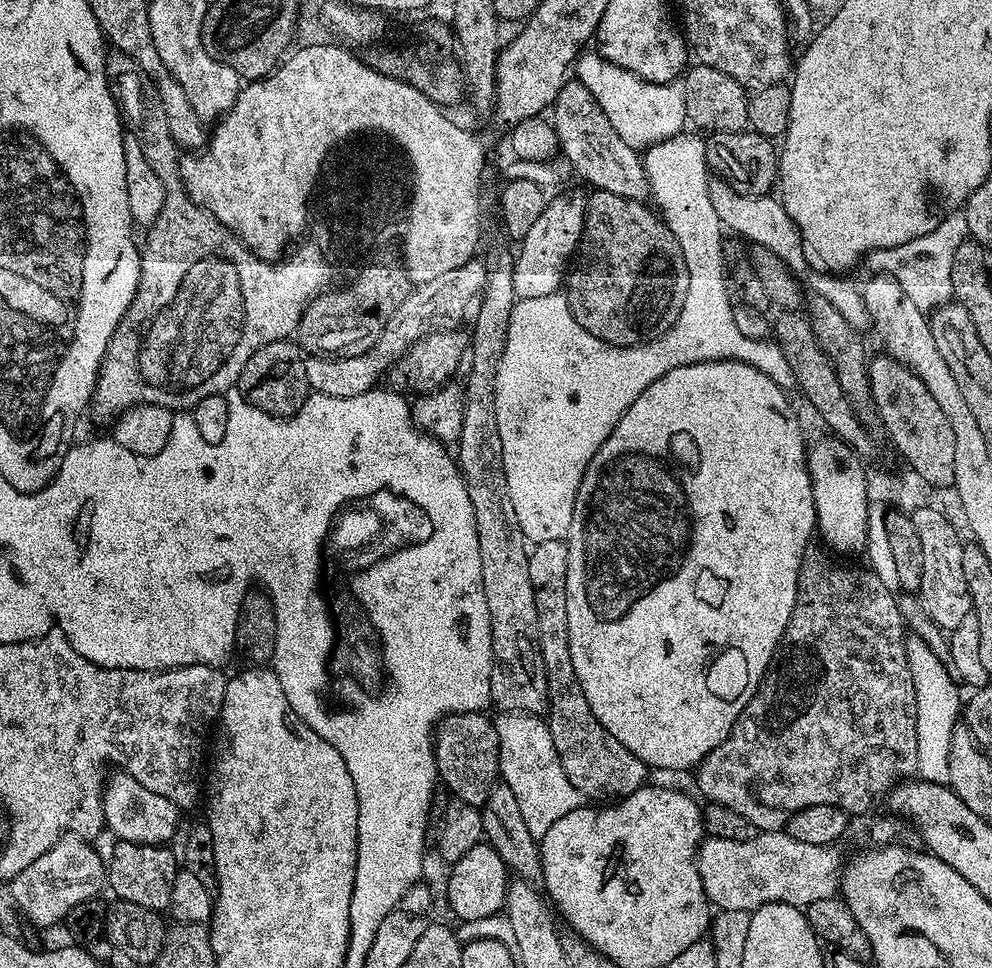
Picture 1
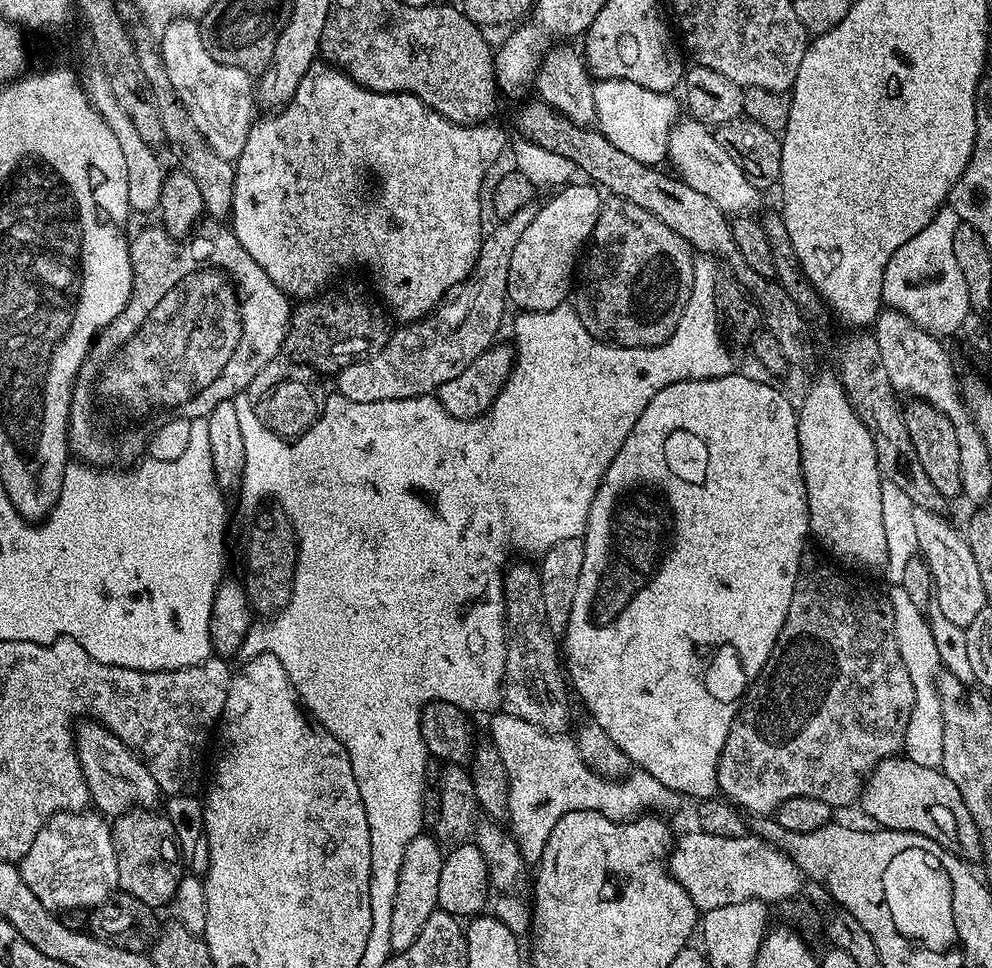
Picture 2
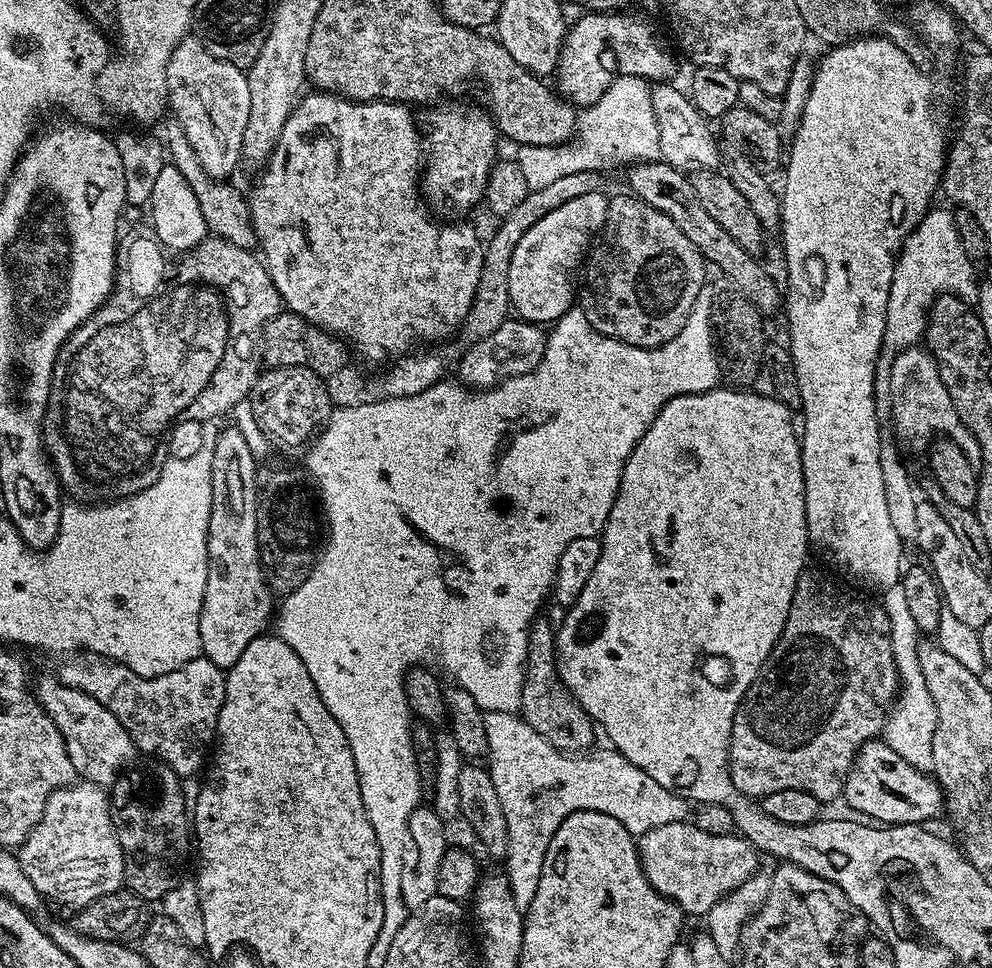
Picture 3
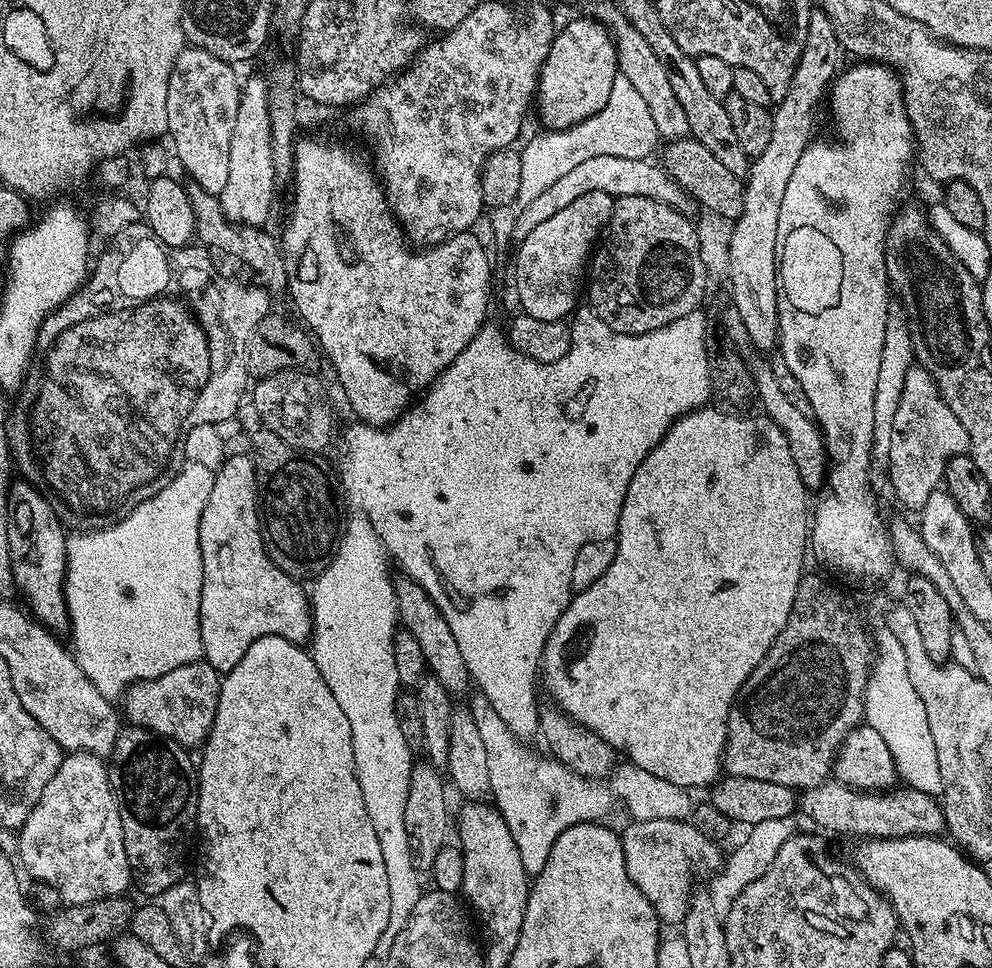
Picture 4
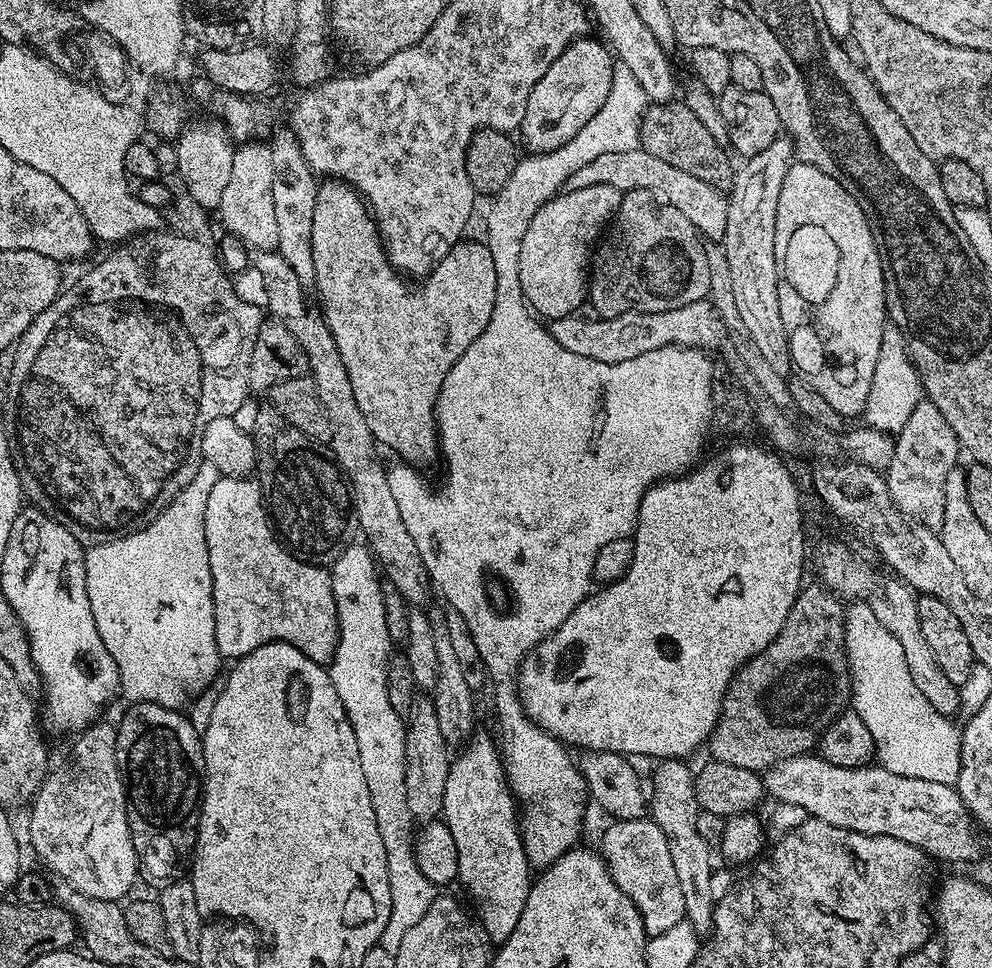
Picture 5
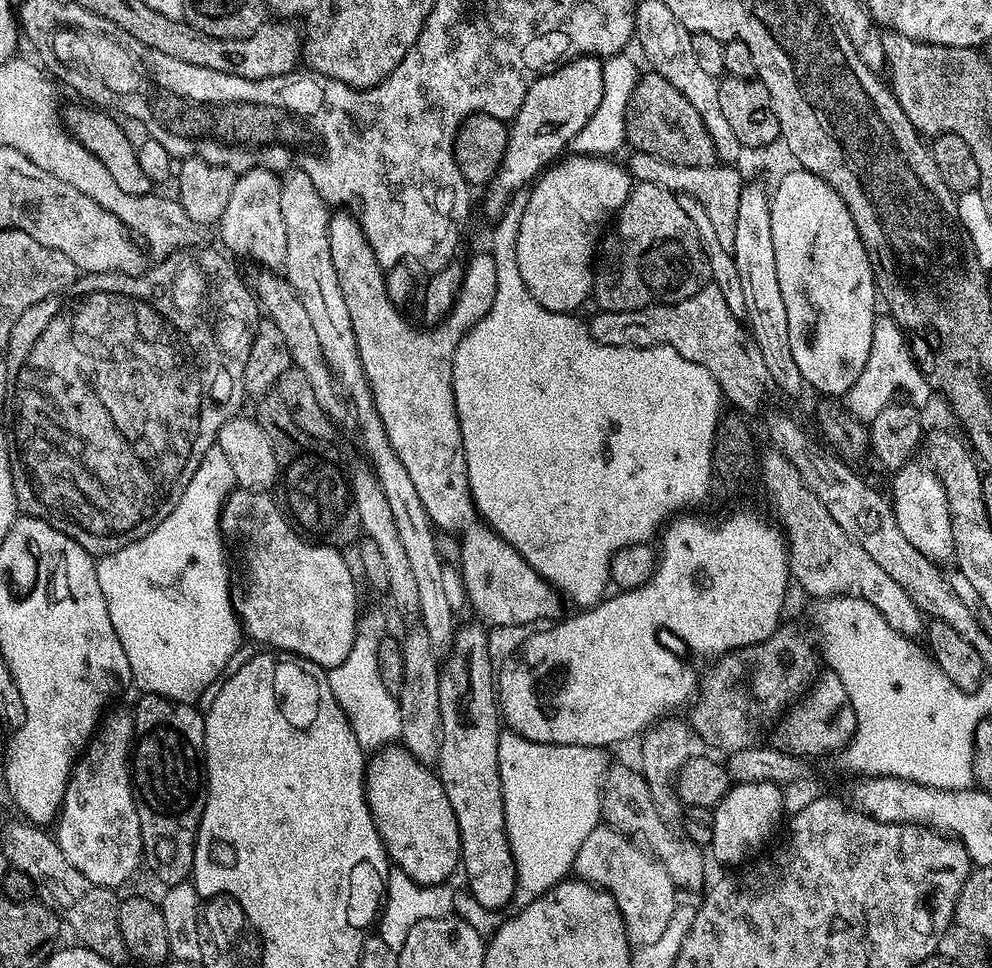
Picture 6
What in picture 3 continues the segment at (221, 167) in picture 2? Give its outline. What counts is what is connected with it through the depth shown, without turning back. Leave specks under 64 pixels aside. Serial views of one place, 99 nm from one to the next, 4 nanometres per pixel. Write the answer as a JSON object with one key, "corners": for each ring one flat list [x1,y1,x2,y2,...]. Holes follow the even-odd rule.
{"corners":[[175,118,169,119,169,124,164,128,162,140,166,145,166,156,170,164,178,168,179,173,186,178,187,185,194,190,208,232,223,240,231,240,232,244,239,248,255,249,257,247,256,231,252,225,252,215,248,209,245,193,240,193,232,182,215,180,213,176,206,174,206,170,202,170,202,162,198,162,198,154,194,154,194,146,190,146,184,128]]}

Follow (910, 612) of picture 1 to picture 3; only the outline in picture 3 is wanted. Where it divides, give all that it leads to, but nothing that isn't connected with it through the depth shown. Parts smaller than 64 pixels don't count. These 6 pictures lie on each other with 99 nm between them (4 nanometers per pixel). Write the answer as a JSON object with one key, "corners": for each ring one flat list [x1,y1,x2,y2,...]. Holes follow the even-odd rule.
{"corners":[[889,603,887,609,892,623,892,649,896,673,900,676,900,689,890,709,890,715,884,722,882,739,890,746,890,750,894,750,894,754,906,758,910,766,928,774,932,770,936,711,934,698,930,698,930,690,926,690,926,678,922,678,922,666,918,663,918,646,922,643,922,636,916,630,910,610,906,610,899,603]]}

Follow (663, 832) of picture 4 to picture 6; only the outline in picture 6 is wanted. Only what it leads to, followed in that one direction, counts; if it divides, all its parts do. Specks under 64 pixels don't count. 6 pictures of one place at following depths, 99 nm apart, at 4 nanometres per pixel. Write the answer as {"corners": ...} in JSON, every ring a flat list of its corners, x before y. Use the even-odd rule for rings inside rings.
{"corners":[[601,826,590,830,590,838,586,838,586,842,582,842,582,850,578,850,574,872,579,879,608,892,614,902,618,902,629,944,636,948,650,946,650,942,666,931,678,903,678,889,660,861,645,851,635,839,617,828]]}

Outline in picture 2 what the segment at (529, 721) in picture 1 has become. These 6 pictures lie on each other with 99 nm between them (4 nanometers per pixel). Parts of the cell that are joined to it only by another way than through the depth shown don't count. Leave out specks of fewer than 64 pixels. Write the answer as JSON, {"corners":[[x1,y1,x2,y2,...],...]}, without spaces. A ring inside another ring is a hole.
{"corners":[[503,710,497,711,491,720,490,739,492,745,498,750,498,754,502,754,502,762,506,762,506,770,510,778,507,823,510,825,512,839,518,842,518,846,522,850,524,861,540,861,542,850,546,850,546,842,550,842,550,830,554,830,554,826,558,826,558,818,562,818,574,810,600,812,606,818,623,822,635,820,651,812,668,814,664,812,676,812,680,808,680,803,682,803,680,793,670,790,670,786,662,786,662,782,658,782,658,778,646,774,643,770,629,771,623,779,600,776,593,772,580,756,575,739,571,735,543,732,537,724,526,722]]}

